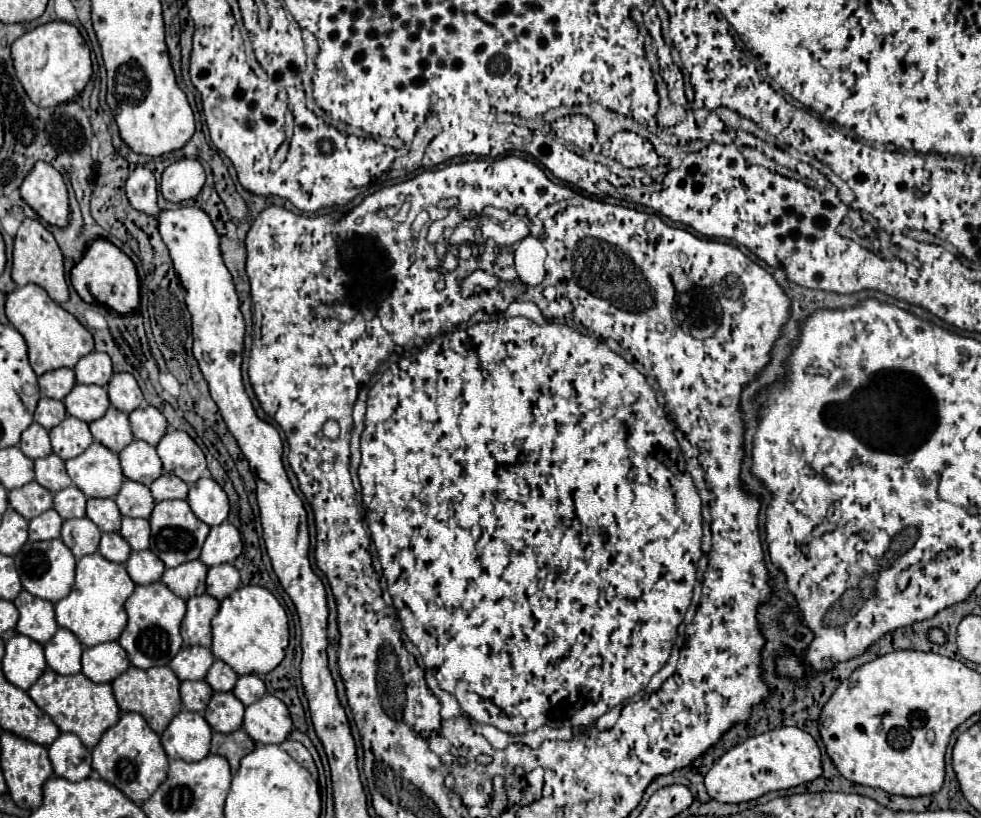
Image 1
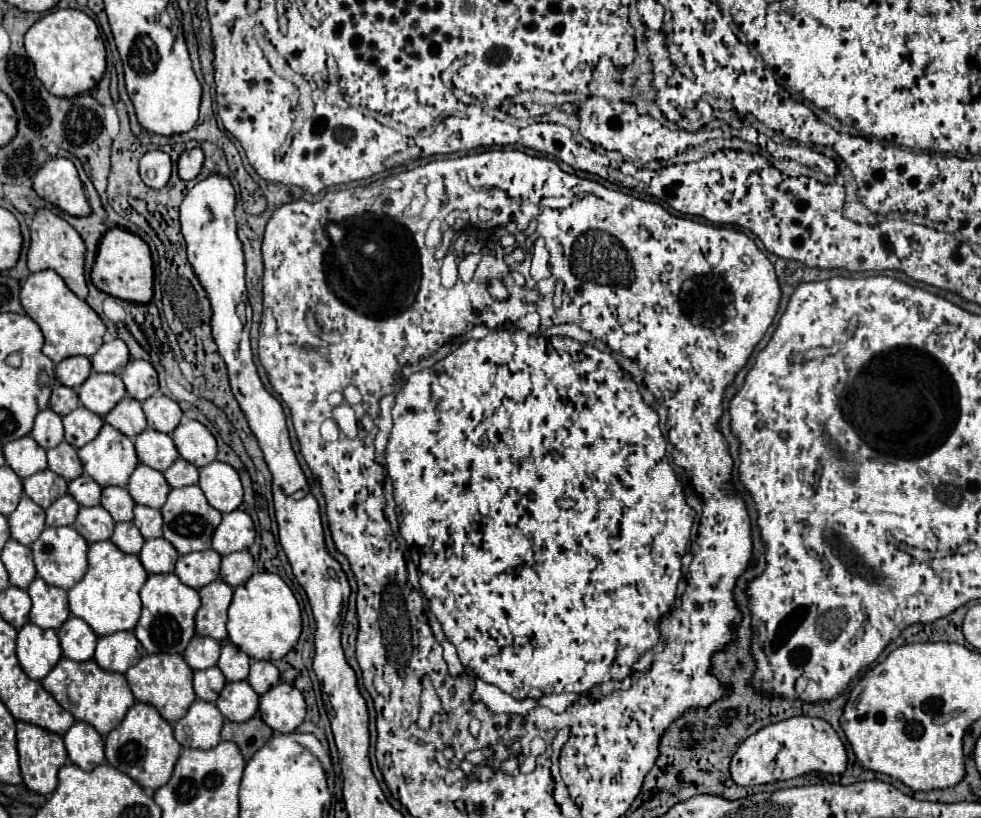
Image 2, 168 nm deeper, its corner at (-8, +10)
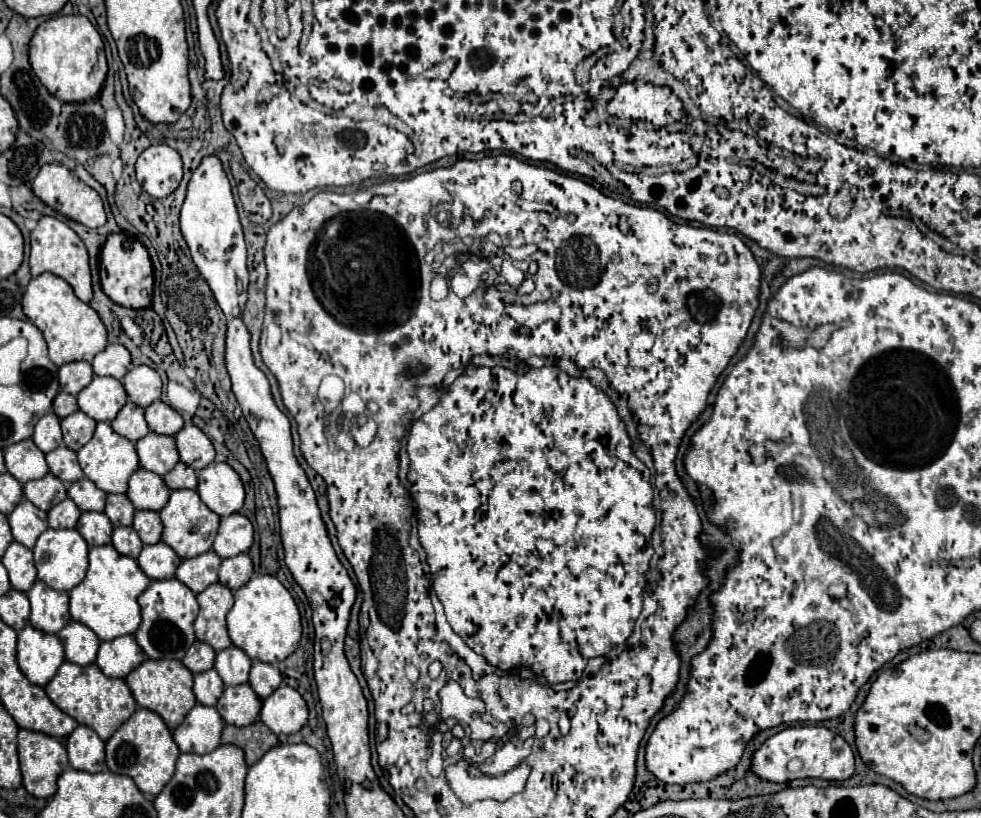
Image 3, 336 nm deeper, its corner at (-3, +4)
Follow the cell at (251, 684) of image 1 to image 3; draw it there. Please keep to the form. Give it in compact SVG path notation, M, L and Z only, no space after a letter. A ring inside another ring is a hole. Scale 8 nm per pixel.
M254 661L252 663L250 687L258 693L258 697L266 699L266 695L276 691L280 687L280 683L282 683L282 675L280 675L280 671L274 665L262 663L262 661Z

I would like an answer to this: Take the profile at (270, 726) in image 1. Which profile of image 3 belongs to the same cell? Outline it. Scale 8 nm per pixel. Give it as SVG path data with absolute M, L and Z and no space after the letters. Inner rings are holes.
M282 685L264 699L260 721L276 735L298 733L308 723L308 705L296 689Z

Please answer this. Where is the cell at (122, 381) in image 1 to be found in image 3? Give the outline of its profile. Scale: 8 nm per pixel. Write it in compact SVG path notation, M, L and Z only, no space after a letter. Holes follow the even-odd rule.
M148 365L132 367L122 379L122 385L126 387L128 399L144 409L156 399L160 399L160 393L162 393L160 375Z

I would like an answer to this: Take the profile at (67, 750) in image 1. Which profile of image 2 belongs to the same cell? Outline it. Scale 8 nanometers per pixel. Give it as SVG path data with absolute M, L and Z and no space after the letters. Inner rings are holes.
M73 723L63 735L69 759L81 769L93 769L105 761L103 737L87 723Z

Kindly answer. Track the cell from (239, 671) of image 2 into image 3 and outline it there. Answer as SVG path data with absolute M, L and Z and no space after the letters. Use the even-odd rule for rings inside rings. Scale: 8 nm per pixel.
M230 645L228 649L216 653L216 663L214 669L222 677L224 685L242 685L248 683L248 673L250 673L252 659L236 645Z

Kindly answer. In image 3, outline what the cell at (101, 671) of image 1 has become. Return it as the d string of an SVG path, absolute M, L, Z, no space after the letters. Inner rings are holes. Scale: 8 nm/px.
M122 635L112 641L102 641L96 665L104 675L126 677L146 659L146 653L136 643L134 635Z

